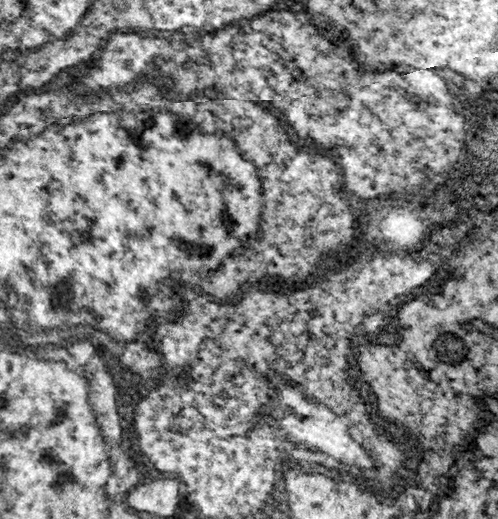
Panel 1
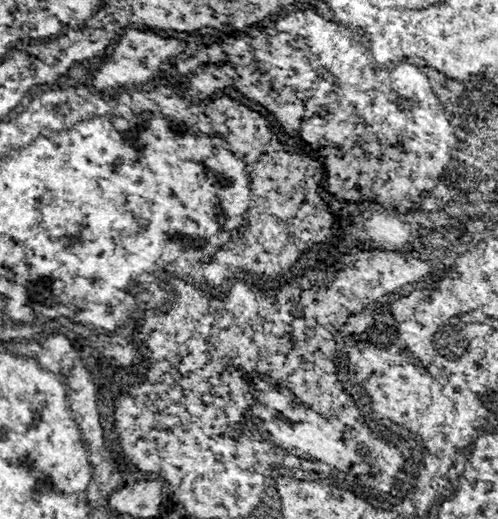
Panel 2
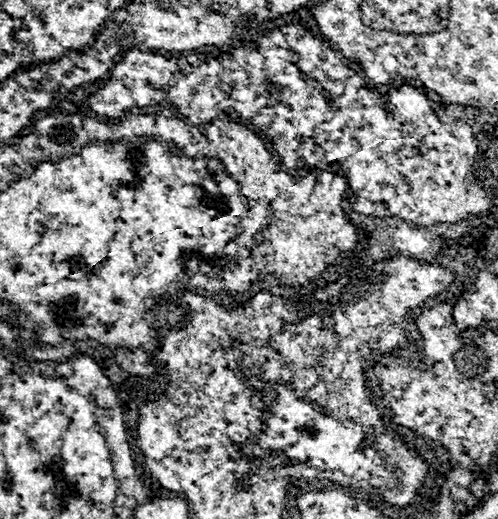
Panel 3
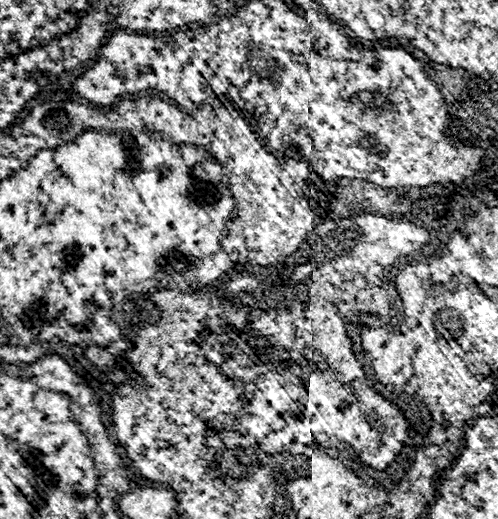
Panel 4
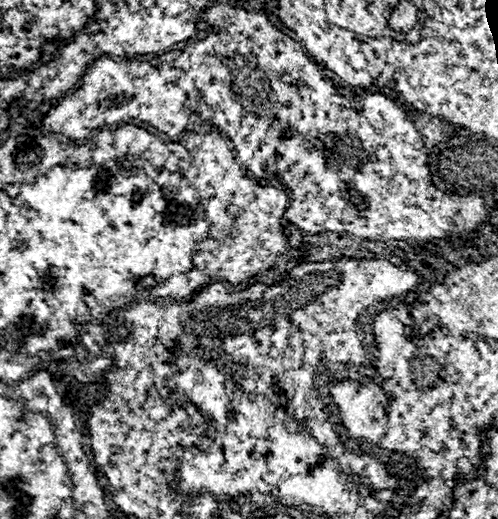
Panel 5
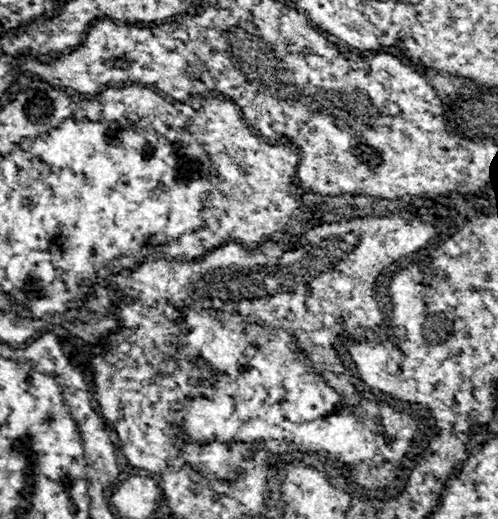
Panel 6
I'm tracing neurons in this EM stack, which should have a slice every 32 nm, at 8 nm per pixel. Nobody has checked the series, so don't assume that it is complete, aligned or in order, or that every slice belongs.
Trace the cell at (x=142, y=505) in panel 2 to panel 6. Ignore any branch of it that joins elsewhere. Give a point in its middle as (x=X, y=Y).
(x=136, y=498)

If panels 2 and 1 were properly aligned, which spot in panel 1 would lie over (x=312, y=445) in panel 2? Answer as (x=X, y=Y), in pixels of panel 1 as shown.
(x=320, y=439)

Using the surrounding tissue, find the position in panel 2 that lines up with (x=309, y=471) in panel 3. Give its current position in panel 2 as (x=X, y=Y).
(x=292, y=460)

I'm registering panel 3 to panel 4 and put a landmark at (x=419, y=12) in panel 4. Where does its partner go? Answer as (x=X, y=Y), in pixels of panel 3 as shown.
(x=434, y=54)

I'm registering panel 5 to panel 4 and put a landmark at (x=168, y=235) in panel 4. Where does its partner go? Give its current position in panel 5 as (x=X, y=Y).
(x=141, y=254)

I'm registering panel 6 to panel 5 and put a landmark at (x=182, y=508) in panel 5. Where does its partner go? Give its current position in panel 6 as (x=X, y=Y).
(x=191, y=458)

